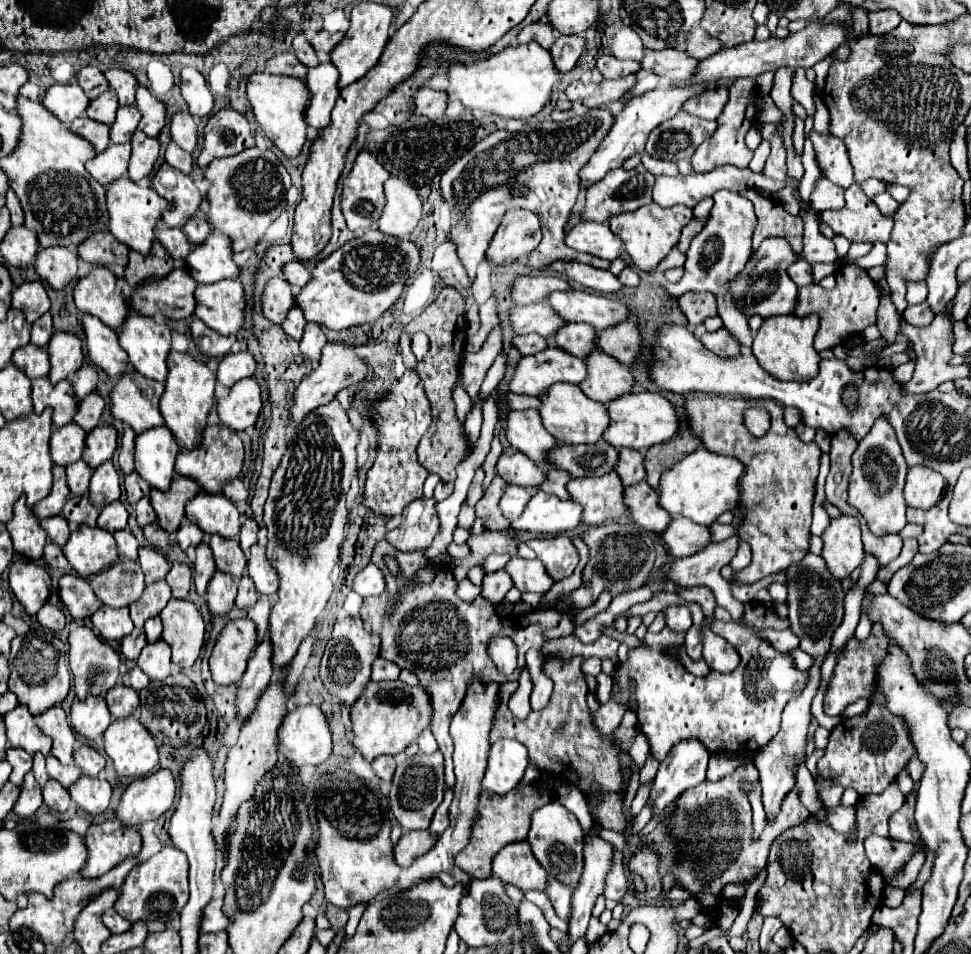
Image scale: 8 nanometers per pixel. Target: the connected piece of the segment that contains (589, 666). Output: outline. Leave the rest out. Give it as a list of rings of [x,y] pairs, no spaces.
[[[596,657],[584,659],[581,671],[584,675],[597,676],[601,672],[602,660]]]

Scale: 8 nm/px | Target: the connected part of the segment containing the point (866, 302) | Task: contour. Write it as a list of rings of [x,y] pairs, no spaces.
[[[843,265],[836,272],[835,289],[827,291],[819,285],[809,285],[799,289],[799,299],[795,307],[795,315],[805,317],[809,313],[815,313],[821,321],[817,337],[815,337],[815,349],[833,349],[837,345],[849,343],[849,339],[863,333],[865,327],[876,323],[876,311],[879,306],[881,293],[875,281],[867,274],[865,269],[859,269],[855,265]]]

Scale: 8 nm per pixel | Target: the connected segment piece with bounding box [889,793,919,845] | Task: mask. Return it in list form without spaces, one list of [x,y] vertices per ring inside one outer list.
[[[911,793],[911,797],[903,803],[903,807],[897,813],[893,813],[893,817],[889,819],[889,837],[917,845],[919,831],[913,821],[913,799],[915,799],[915,793]]]

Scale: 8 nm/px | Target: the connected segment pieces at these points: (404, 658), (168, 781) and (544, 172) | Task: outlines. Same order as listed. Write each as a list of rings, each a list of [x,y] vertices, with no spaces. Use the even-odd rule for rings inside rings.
[[[382,540],[375,545],[371,562],[382,571],[386,580],[386,589],[378,597],[364,599],[359,617],[367,631],[379,633],[379,637],[381,637],[381,653],[379,655],[393,661],[401,669],[409,669],[411,673],[415,673],[421,687],[429,693],[431,707],[433,707],[431,731],[437,739],[439,751],[445,757],[445,783],[447,783],[447,787],[453,787],[455,785],[455,775],[451,769],[453,741],[449,735],[449,721],[457,713],[457,709],[465,697],[469,679],[473,675],[479,675],[487,683],[489,681],[509,681],[509,679],[519,679],[519,673],[521,673],[521,669],[515,669],[513,675],[503,675],[495,667],[495,663],[491,661],[491,657],[487,653],[489,641],[497,633],[507,633],[507,637],[513,639],[517,649],[521,649],[521,667],[523,667],[527,649],[531,649],[531,647],[541,649],[541,645],[545,643],[543,631],[555,627],[561,619],[561,613],[557,609],[535,609],[531,613],[521,613],[521,615],[497,615],[493,603],[485,601],[483,597],[477,597],[473,603],[459,599],[455,595],[457,581],[451,573],[451,567],[439,565],[439,569],[435,571],[435,579],[429,585],[417,585],[413,591],[403,593],[395,611],[391,615],[387,615],[385,609],[395,599],[396,593],[409,579],[415,577],[421,567],[427,567],[431,563],[431,559],[427,559],[425,553],[421,553],[421,551],[399,553],[393,545]],[[383,555],[397,557],[403,573],[399,576],[392,575],[385,567]]]
[[[159,769],[157,773],[135,779],[123,793],[117,805],[117,819],[123,827],[139,827],[145,821],[161,817],[175,799],[175,779],[171,771]]]
[[[599,107],[561,123],[545,119],[539,123],[525,123],[517,133],[495,131],[441,175],[441,195],[451,205],[453,217],[451,239],[457,245],[457,255],[471,281],[507,209],[529,209],[537,213],[541,221],[543,239],[531,253],[531,259],[527,261],[529,267],[545,269],[559,259],[577,259],[599,269],[609,269],[609,261],[569,249],[563,237],[567,219],[577,201],[577,193],[581,191],[579,171],[597,151],[611,123],[613,117],[609,109]]]

